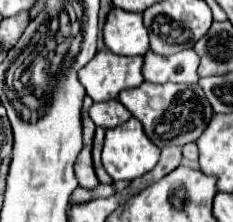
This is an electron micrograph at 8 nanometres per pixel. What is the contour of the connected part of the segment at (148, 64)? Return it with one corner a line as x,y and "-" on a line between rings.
151,50
143,56
143,78
147,82
165,84
165,82
187,82
193,84
199,80
197,76
199,56
195,50
183,50
171,56
151,54

